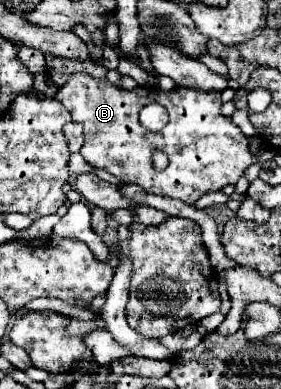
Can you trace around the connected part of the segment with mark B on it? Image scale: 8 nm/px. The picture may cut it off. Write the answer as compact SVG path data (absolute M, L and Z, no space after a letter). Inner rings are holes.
M75 73L57 91L55 99L69 109L75 123L85 125L83 159L127 183L143 187L149 194L181 199L183 203L193 205L205 193L237 183L243 171L257 161L249 151L247 137L231 119L219 113L223 105L221 93L203 93L187 87L175 87L167 93L151 87L123 91L107 79ZM153 101L165 105L169 111L169 123L157 133L147 131L139 123L139 111ZM155 149L167 155L168 165L163 171L153 167Z

